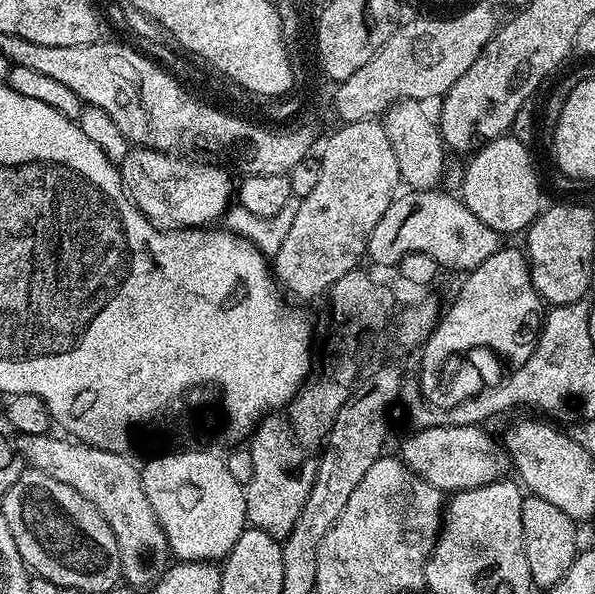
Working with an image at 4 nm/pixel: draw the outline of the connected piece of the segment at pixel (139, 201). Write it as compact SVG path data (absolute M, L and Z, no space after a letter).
M139 146L133 147L129 149L129 152L123 160L119 163L120 169L120 180L123 182L124 189L127 190L128 197L134 202L136 206L138 206L139 210L152 224L162 229L169 228L181 228L181 227L203 227L216 222L216 218L218 216L223 217L225 213L227 213L230 207L230 201L228 199L233 199L234 196L234 180L232 184L232 180L228 177L228 172L224 168L219 168L216 164L206 164L204 162L198 162L196 160L188 160L186 158L180 158L176 156L177 154L160 152L156 149L152 148L142 148Z

